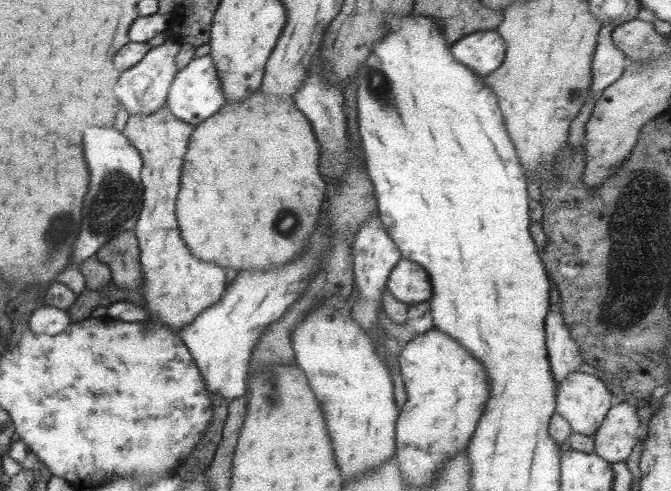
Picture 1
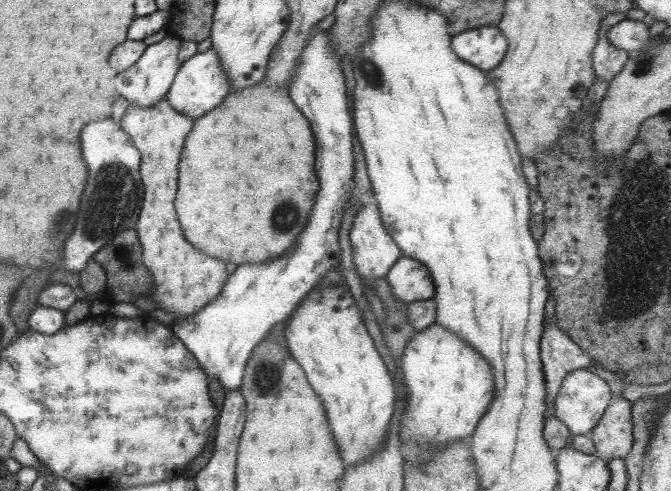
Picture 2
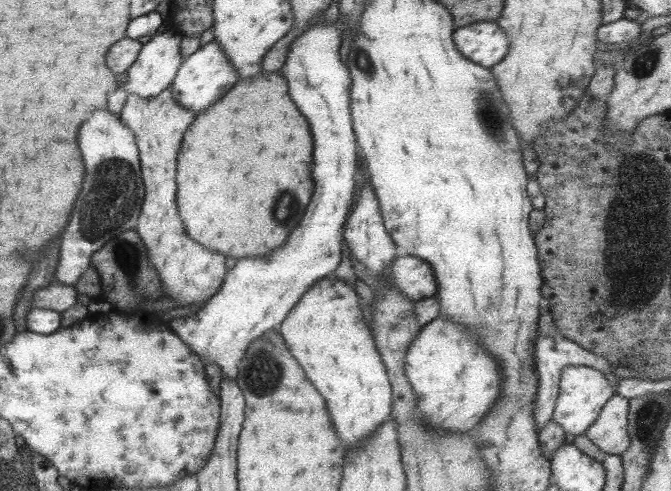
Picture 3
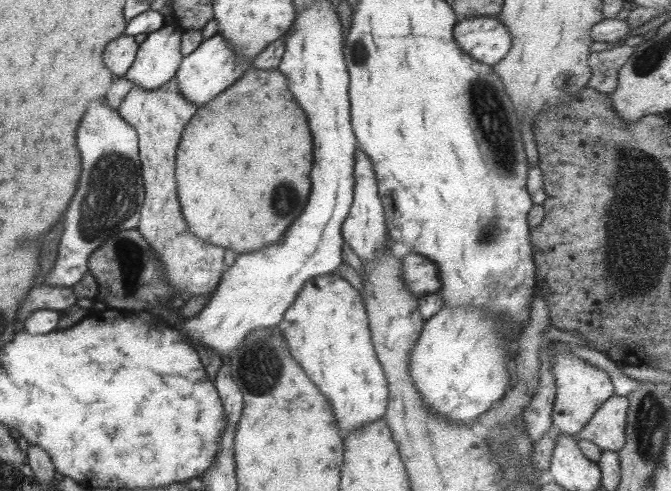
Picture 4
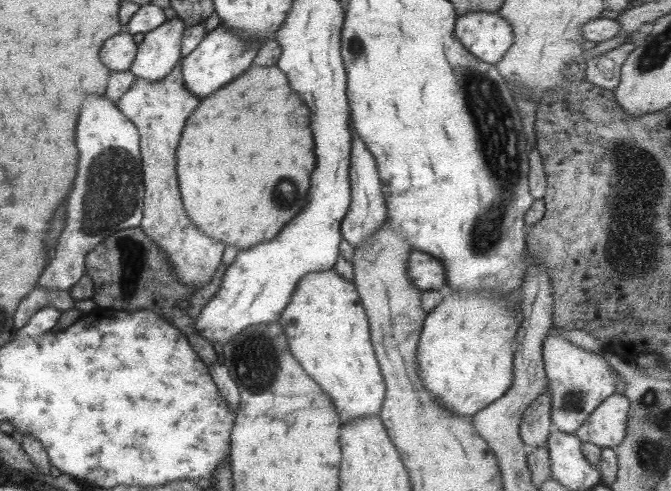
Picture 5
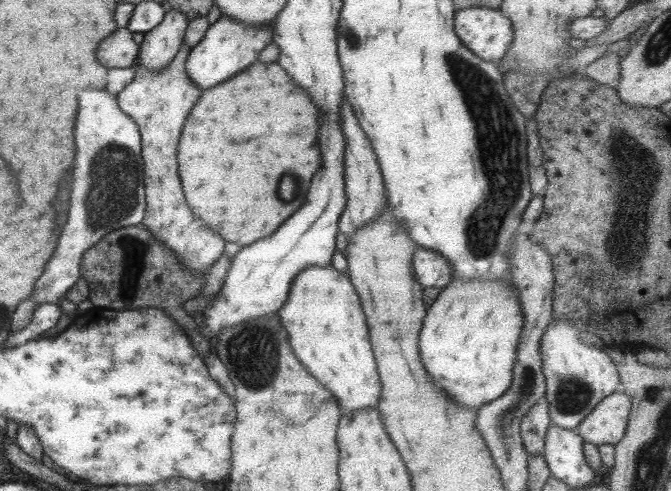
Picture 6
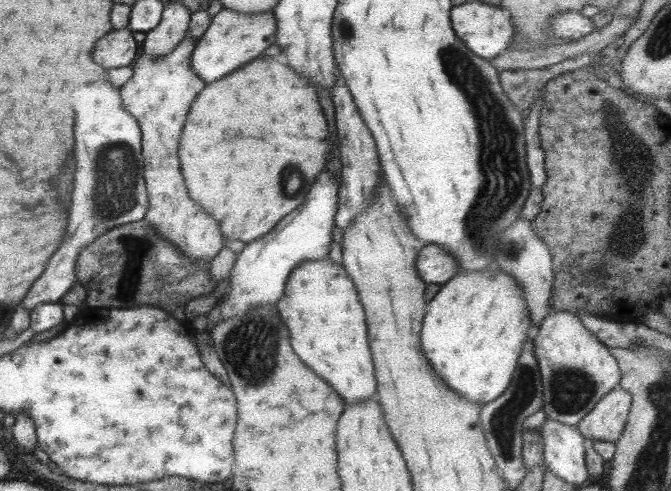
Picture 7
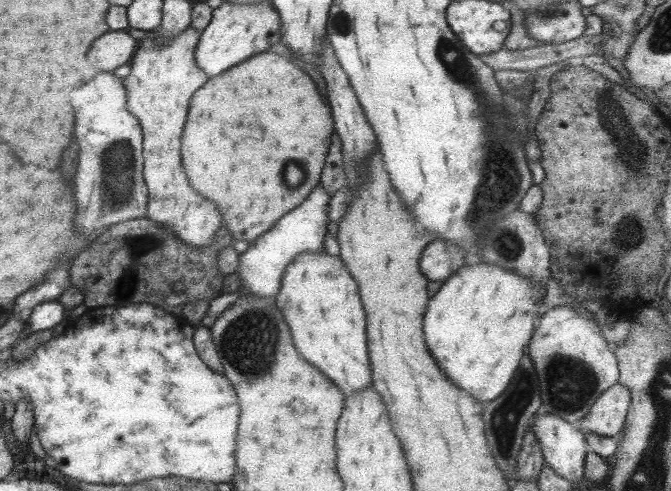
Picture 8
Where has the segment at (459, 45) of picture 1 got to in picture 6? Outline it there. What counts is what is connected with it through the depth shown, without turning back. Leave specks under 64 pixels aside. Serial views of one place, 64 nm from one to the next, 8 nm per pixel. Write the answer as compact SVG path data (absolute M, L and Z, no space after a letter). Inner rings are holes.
M498 8L459 9L454 11L453 22L463 46L485 62L499 60L513 41L512 24Z

